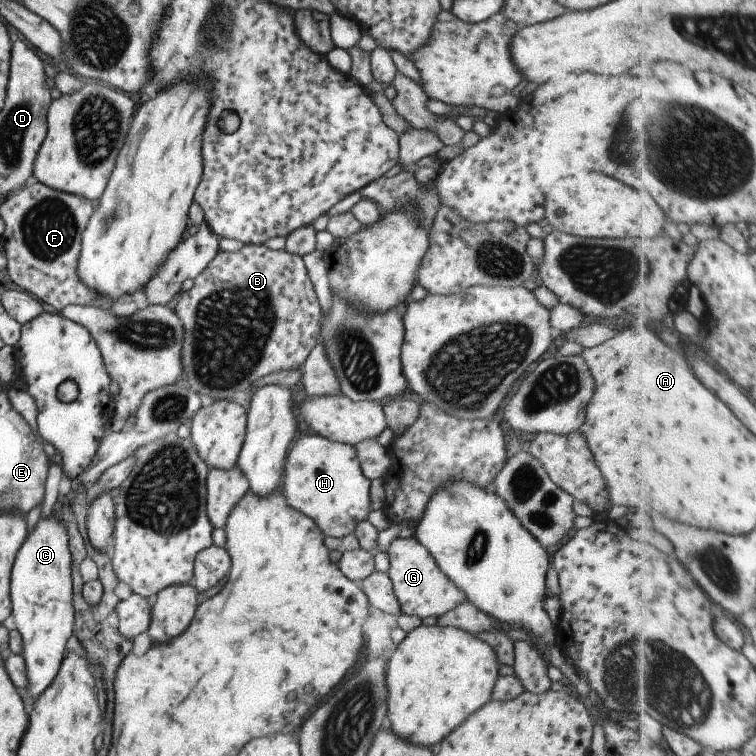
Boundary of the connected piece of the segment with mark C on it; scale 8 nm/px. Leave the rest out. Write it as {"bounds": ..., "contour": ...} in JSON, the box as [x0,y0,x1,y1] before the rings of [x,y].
{"bounds":[10,514,73,700],"contour":[[[55,514],[48,518],[39,519],[31,532],[27,533],[21,548],[13,560],[10,570],[10,614],[13,616],[15,630],[21,635],[23,652],[21,656],[25,662],[25,672],[27,676],[27,688],[25,692],[29,694],[31,700],[35,700],[53,682],[55,675],[59,672],[61,662],[65,656],[65,644],[73,634],[73,600],[72,600],[72,580],[70,568],[70,552],[68,549],[69,538],[63,520],[54,519]]]}

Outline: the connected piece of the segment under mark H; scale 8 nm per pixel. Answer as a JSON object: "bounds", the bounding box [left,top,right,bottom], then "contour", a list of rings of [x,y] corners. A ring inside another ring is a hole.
{"bounds":[280,433,371,538],"contour":[[[301,433],[290,447],[280,480],[286,504],[313,520],[325,537],[343,538],[353,535],[356,524],[365,521],[371,512],[371,480],[363,476],[355,448],[309,433]]]}

